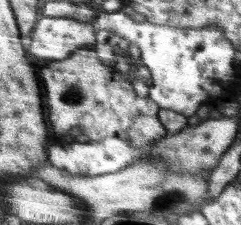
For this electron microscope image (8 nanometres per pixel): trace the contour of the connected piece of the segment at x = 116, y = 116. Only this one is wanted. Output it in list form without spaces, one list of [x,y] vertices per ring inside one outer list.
[[[94,48],[78,50],[61,61],[46,62],[42,68],[42,84],[51,129],[56,136],[64,136],[74,126],[86,126],[92,143],[116,136],[129,139],[136,147],[154,144],[168,134],[160,119],[161,108],[153,99],[138,96],[133,80],[130,74],[120,74],[115,67],[99,61]]]

